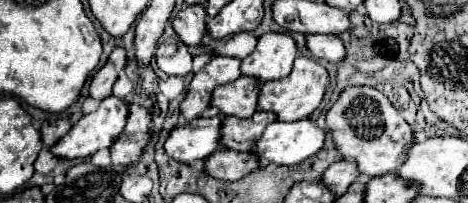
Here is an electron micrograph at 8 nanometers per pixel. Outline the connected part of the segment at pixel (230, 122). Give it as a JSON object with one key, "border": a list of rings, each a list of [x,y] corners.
{"border":[[[256,111],[248,119],[236,119],[236,117],[224,117],[222,129],[220,129],[220,145],[234,149],[234,151],[250,151],[252,143],[260,139],[264,129],[276,121],[276,115],[268,111]]]}

